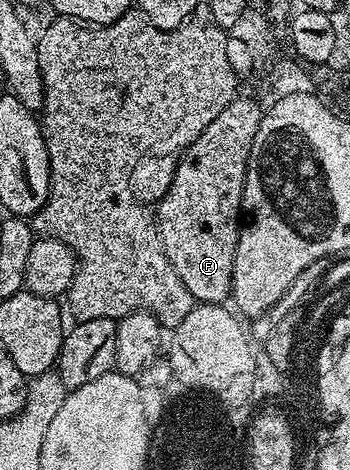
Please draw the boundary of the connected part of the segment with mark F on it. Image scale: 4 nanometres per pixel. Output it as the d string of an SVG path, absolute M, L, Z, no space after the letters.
M236 96L230 101L228 108L224 108L224 112L220 112L220 116L216 116L216 120L212 120L212 124L208 124L208 128L204 128L200 136L196 136L186 153L179 158L178 167L174 170L174 179L170 181L170 187L166 189L165 196L156 207L158 235L176 276L184 280L184 288L192 292L195 303L208 306L225 303L231 297L238 232L244 218L244 180L252 152L252 140L256 140L258 125L264 113L261 105L258 107L252 99L242 97Z

